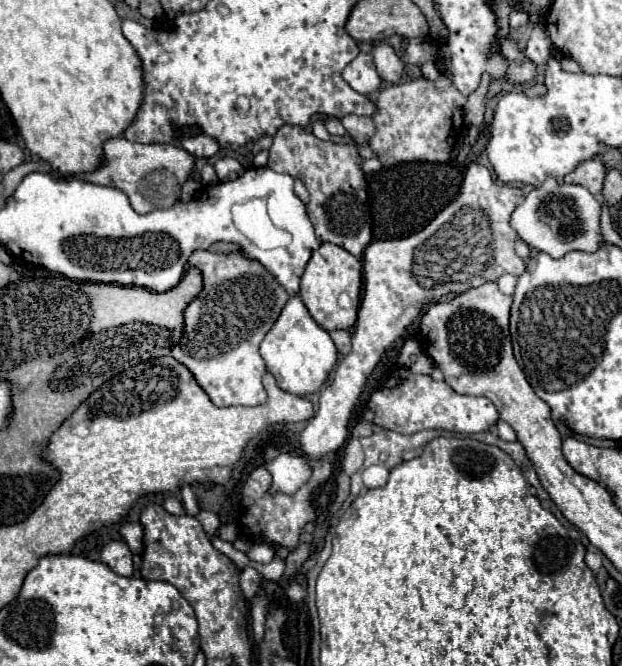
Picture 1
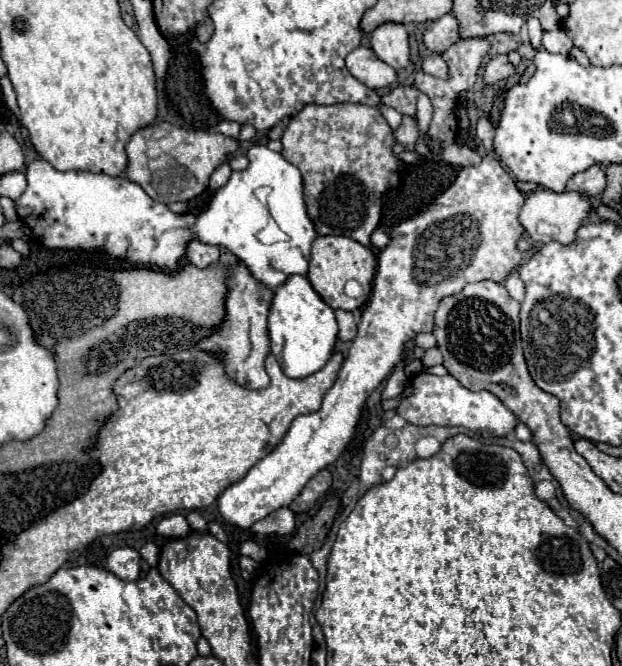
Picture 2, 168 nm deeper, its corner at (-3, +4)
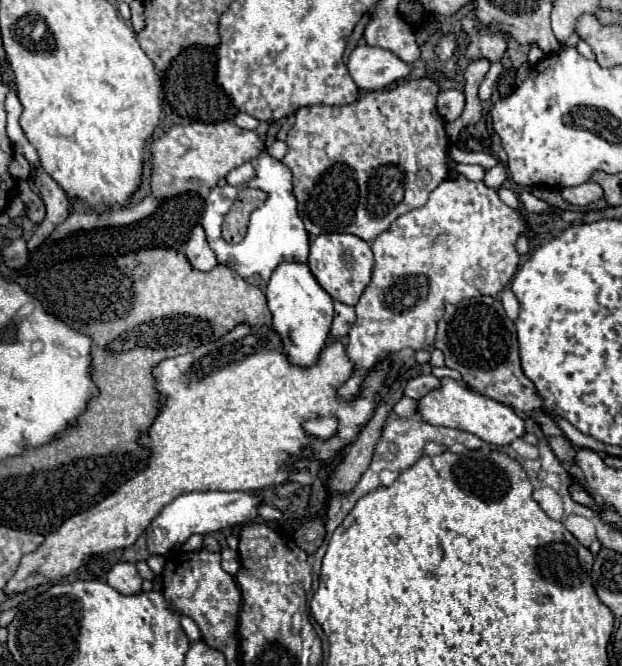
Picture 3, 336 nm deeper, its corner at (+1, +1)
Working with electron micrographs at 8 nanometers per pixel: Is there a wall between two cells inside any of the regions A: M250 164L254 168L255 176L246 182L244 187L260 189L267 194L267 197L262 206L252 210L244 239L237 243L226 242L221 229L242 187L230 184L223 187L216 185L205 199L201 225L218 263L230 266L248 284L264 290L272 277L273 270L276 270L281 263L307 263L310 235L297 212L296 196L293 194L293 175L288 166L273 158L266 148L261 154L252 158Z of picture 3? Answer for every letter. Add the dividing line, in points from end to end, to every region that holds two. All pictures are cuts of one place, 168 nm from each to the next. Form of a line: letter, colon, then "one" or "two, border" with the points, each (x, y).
A: one

